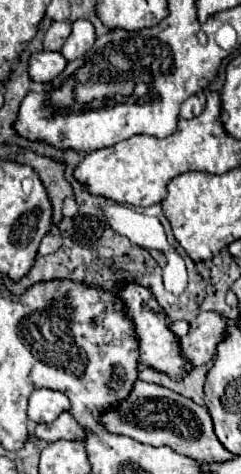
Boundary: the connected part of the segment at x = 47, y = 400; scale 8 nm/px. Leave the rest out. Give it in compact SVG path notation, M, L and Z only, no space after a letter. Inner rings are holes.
M35 389L29 397L29 419L35 423L51 423L61 411L69 411L69 397L53 389Z

